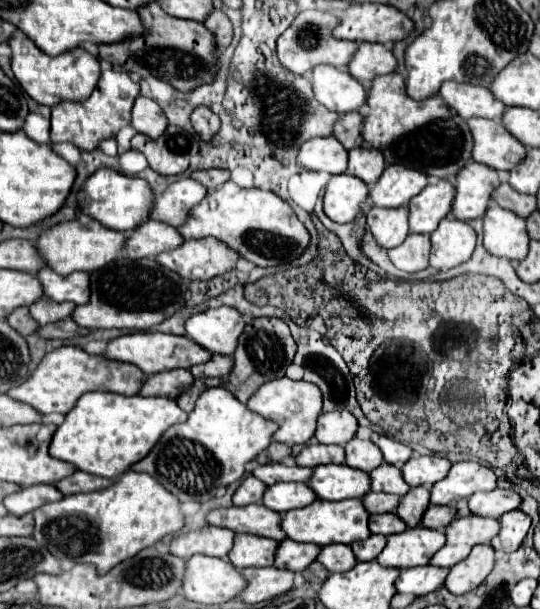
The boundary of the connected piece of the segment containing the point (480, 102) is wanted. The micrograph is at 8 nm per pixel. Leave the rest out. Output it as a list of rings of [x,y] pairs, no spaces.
[[[444,82],[440,92],[442,100],[458,112],[460,118],[490,118],[500,120],[506,106],[492,98],[492,92],[484,86],[464,84],[464,82]]]

